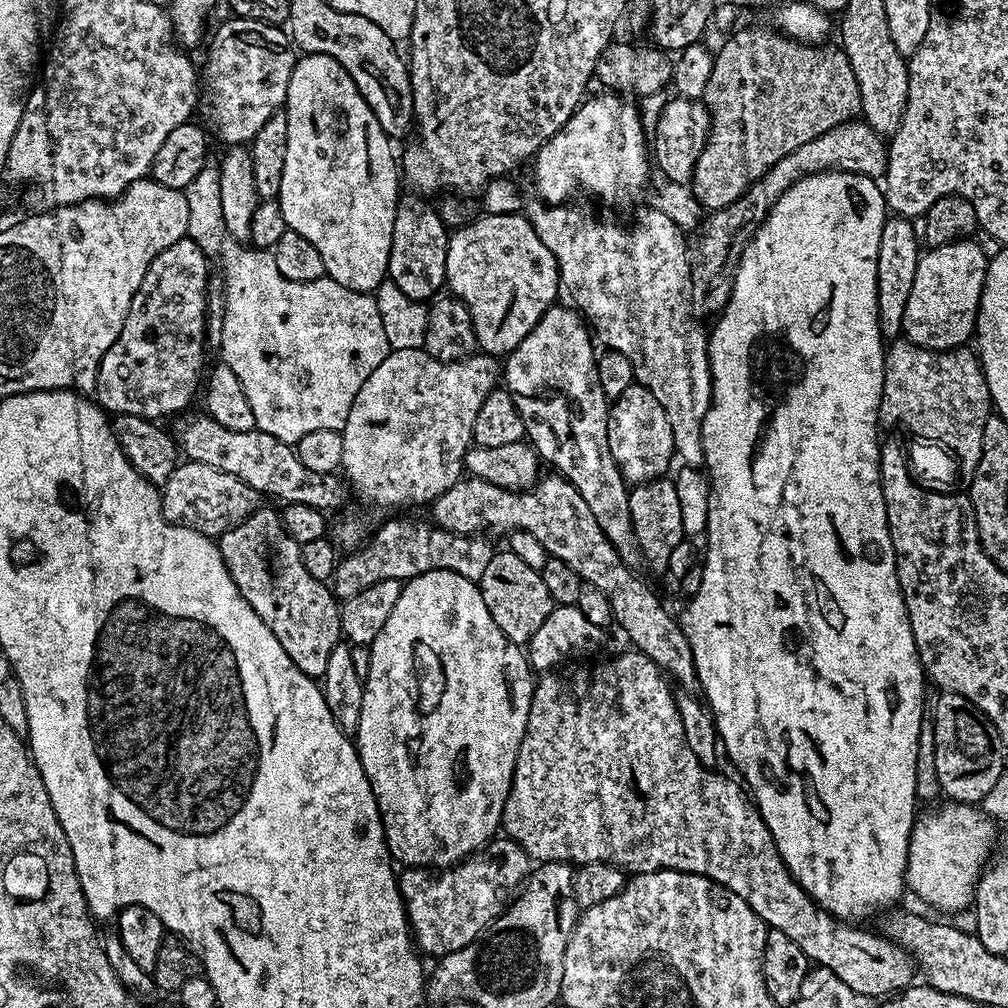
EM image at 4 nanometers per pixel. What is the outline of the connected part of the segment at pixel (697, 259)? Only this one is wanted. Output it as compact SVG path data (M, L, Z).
M853 118L844 124L834 126L834 130L826 130L826 134L812 139L811 142L806 142L806 146L798 146L798 150L786 154L786 158L778 158L778 162L774 162L774 166L770 166L770 170L766 170L766 174L762 174L759 180L753 182L746 189L742 198L730 202L730 206L715 209L709 215L712 217L705 222L696 244L694 240L694 247L690 252L693 313L697 317L712 315L715 317L724 311L724 307L728 305L728 300L732 296L732 283L736 277L736 266L740 262L740 255L746 250L757 227L763 224L765 218L768 217L768 212L774 206L774 202L778 202L778 198L782 198L782 194L786 194L786 190L790 190L790 186L794 186L794 182L798 182L803 176L812 176L816 172L835 172L837 170L880 178L883 177L886 169L888 169L888 144L885 137L879 136L870 125L865 124L860 118Z

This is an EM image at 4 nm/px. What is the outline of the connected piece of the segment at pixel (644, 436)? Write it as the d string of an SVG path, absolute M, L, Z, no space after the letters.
M634 383L630 390L611 401L608 410L608 441L610 442L610 454L614 454L614 462L618 470L624 475L629 485L645 484L651 480L661 479L668 468L668 463L674 460L676 447L674 446L674 434L670 434L670 421L666 419L666 410L650 390L646 390L641 384Z

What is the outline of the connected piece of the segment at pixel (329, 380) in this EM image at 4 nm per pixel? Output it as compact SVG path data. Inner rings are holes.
M209 162L199 172L198 178L194 178L194 182L183 189L190 206L187 239L193 240L205 256L217 256L220 259L226 318L222 322L219 359L230 366L238 382L242 382L242 390L246 390L246 399L250 401L250 410L254 410L254 422L261 432L274 434L274 438L293 446L298 438L314 430L343 432L350 406L358 390L362 390L362 382L366 382L366 378L370 378L370 374L382 366L390 351L375 295L346 290L346 286L338 286L338 282L327 278L294 282L278 274L278 266L265 262L263 251L253 250L228 235L222 222L222 189L218 186L219 181L219 167Z

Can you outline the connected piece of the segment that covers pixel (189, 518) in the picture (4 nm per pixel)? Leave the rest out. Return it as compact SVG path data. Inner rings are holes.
M193 460L177 463L174 474L170 474L162 486L160 498L164 516L170 523L184 524L213 538L221 536L232 525L242 523L261 504L260 493L255 492L246 482L234 478L234 474L214 470L214 466Z

